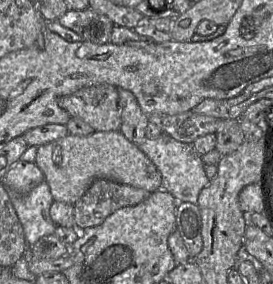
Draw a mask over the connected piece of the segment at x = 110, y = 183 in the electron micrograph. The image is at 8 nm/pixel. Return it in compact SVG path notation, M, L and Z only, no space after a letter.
M98 179L74 205L74 220L78 230L101 224L116 210L137 205L151 193L110 179Z

